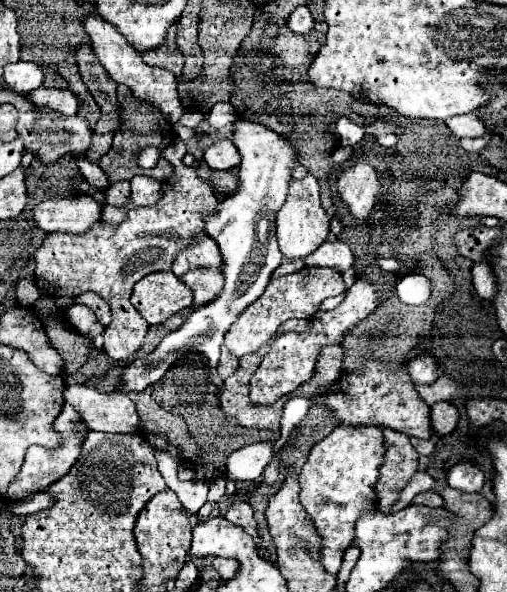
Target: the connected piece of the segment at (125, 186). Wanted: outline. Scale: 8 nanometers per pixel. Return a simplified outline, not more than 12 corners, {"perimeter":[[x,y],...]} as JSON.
{"perimeter":[[129,182],[107,188],[107,202],[123,206],[131,190]]}

